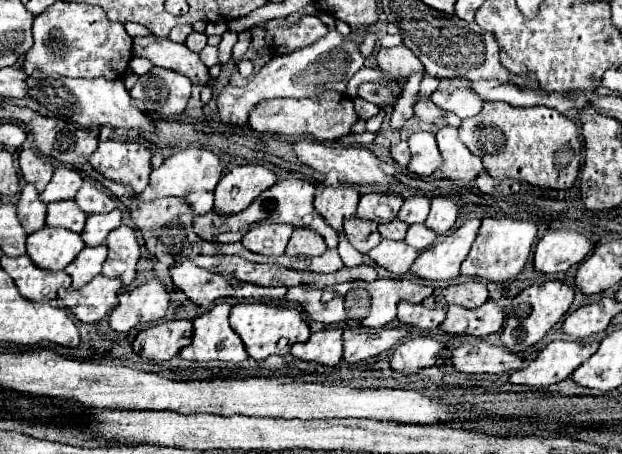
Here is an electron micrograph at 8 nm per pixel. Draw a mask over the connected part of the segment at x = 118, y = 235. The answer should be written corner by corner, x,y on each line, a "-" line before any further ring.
120,225
108,235
108,259
102,273
106,277
120,277
124,285
130,285
136,277
136,263
140,259
140,243
136,231
128,225

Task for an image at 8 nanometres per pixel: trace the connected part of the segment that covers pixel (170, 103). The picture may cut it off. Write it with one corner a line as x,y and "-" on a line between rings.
154,67
150,73
140,75
130,89
130,97
144,103
144,109
160,115
178,115
186,109
190,99
192,81
170,69

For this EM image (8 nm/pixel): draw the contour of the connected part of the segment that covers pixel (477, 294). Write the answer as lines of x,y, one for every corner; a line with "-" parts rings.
470,279
464,283
456,283
456,285
448,285
448,287
438,287
434,291
434,299
438,305
464,305
464,307
480,307
486,299
488,299
488,289
484,283

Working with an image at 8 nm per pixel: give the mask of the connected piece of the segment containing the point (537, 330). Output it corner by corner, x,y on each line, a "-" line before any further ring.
542,281
542,283
530,285
518,297
512,299
512,311
506,319
506,325
500,337
502,343
512,353
520,353
526,347
538,343
562,319
562,315
570,309
572,301
574,301
574,289
564,281

